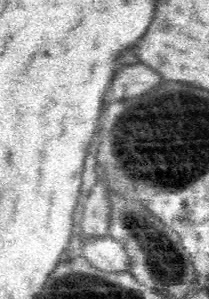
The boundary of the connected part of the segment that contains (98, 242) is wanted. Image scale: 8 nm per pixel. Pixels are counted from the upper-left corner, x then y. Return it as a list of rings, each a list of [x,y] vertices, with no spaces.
[[[87,236],[82,245],[82,255],[96,267],[105,272],[120,272],[128,269],[132,260],[126,253],[124,244],[112,239],[112,236]]]

